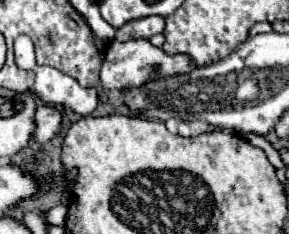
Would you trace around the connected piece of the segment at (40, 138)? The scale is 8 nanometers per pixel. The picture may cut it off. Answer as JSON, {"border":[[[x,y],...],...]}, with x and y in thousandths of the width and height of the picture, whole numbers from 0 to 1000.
{"border":[[[135,436],[135,444],[128,444],[128,479],[121,479],[121,496],[114,496],[114,530],[121,530],[114,598],[128,598],[128,607],[163,607],[163,598],[176,598],[176,590],[204,564],[211,504],[218,504],[218,487],[211,487],[197,462]]]}

